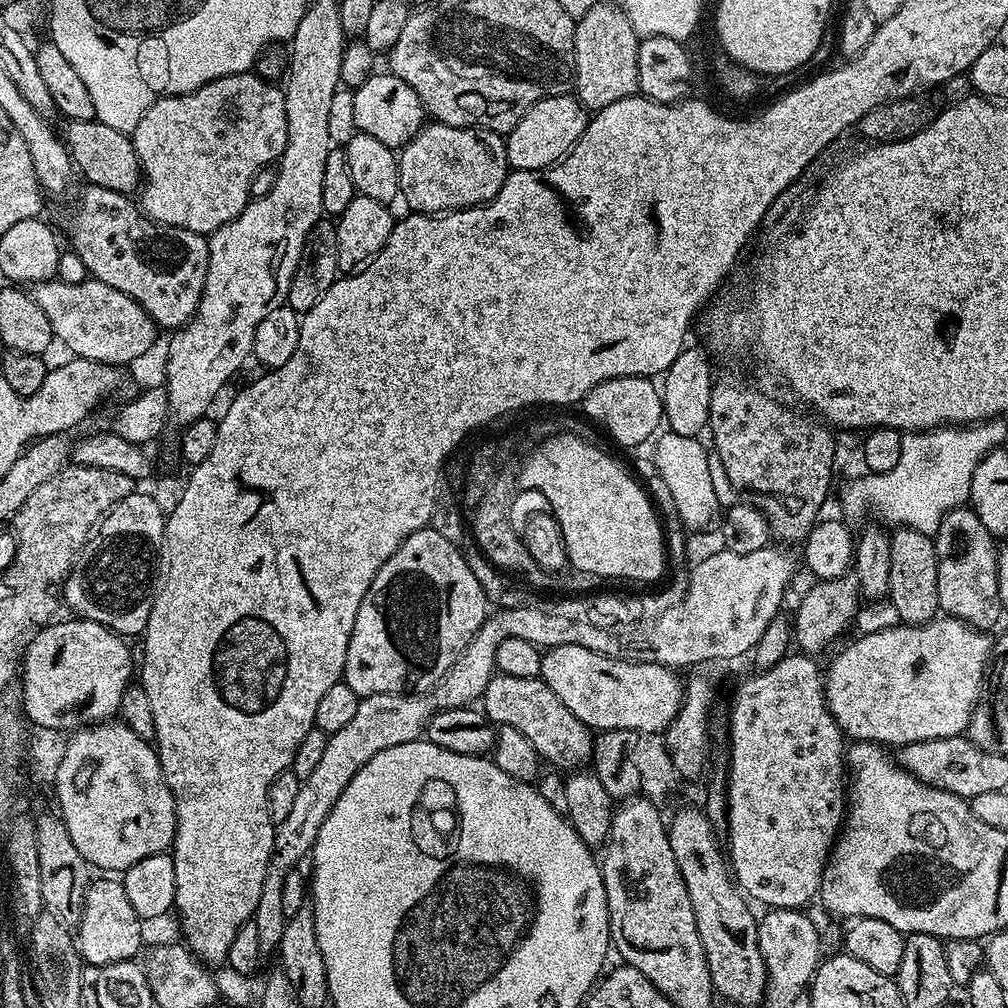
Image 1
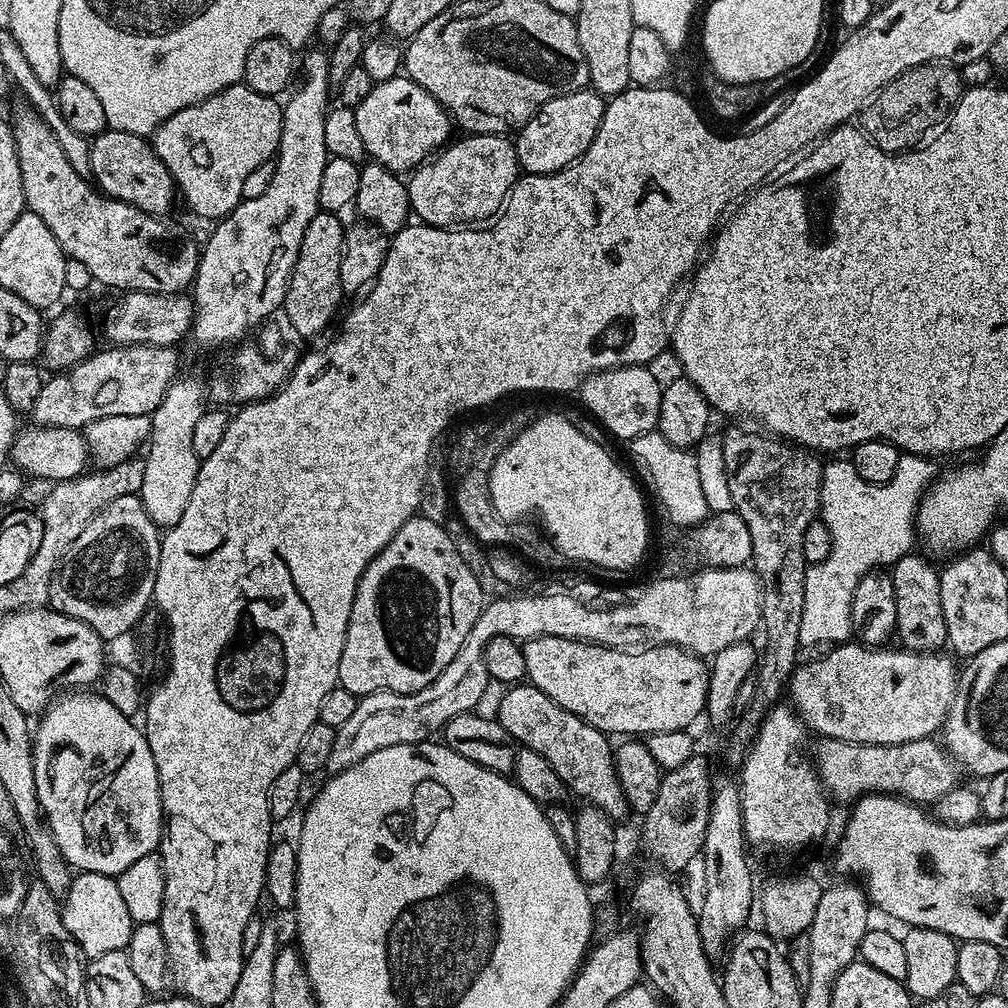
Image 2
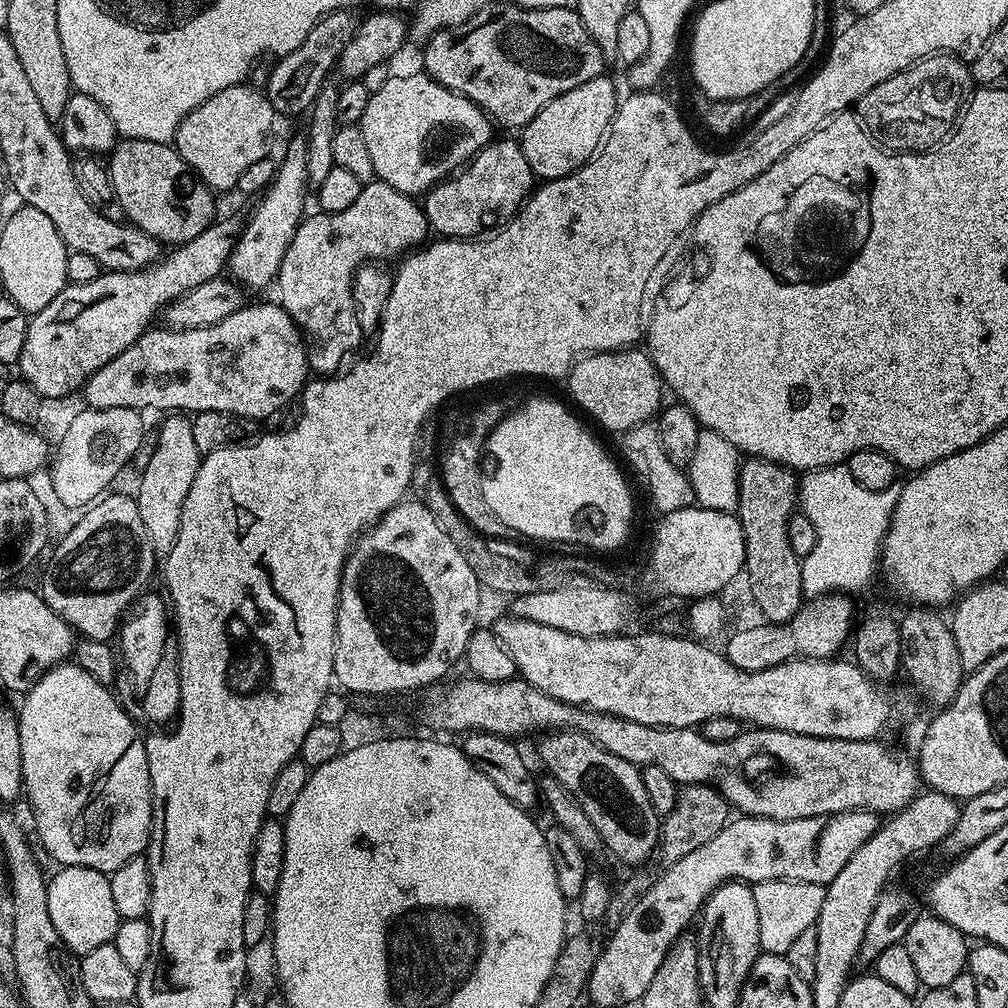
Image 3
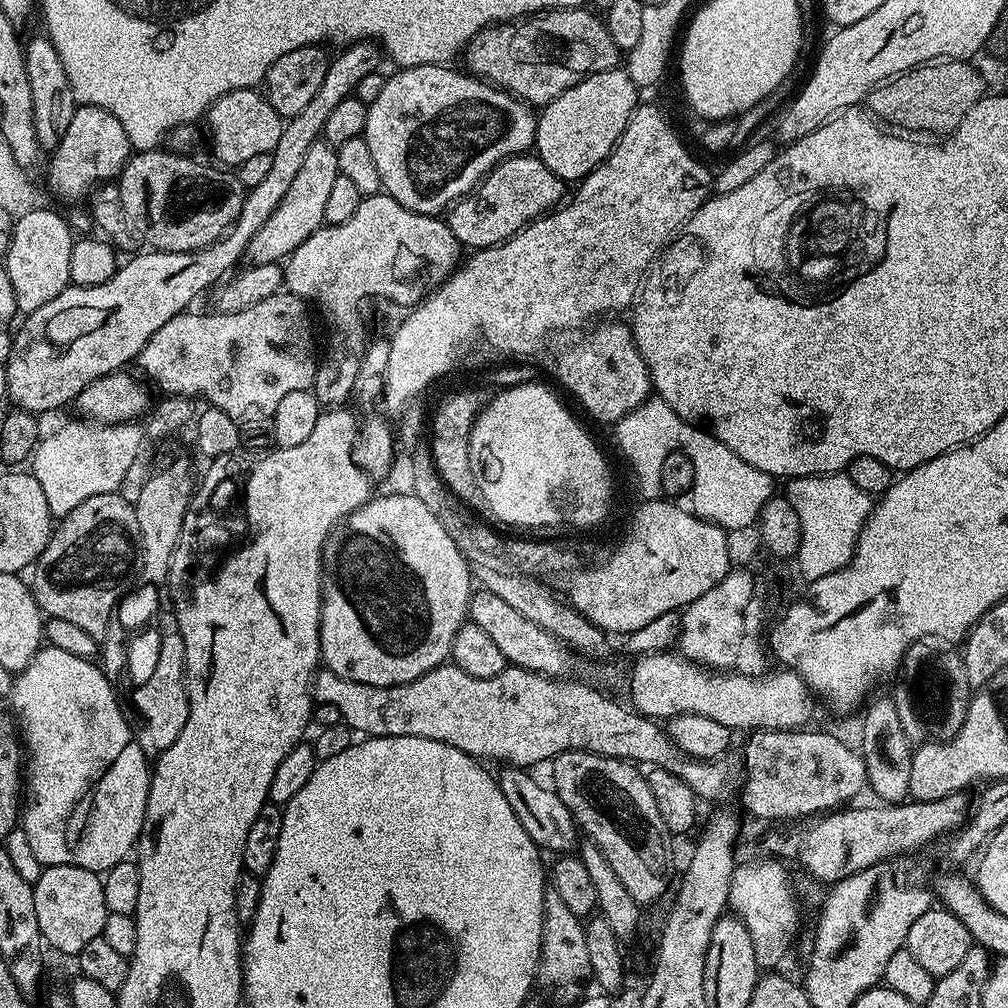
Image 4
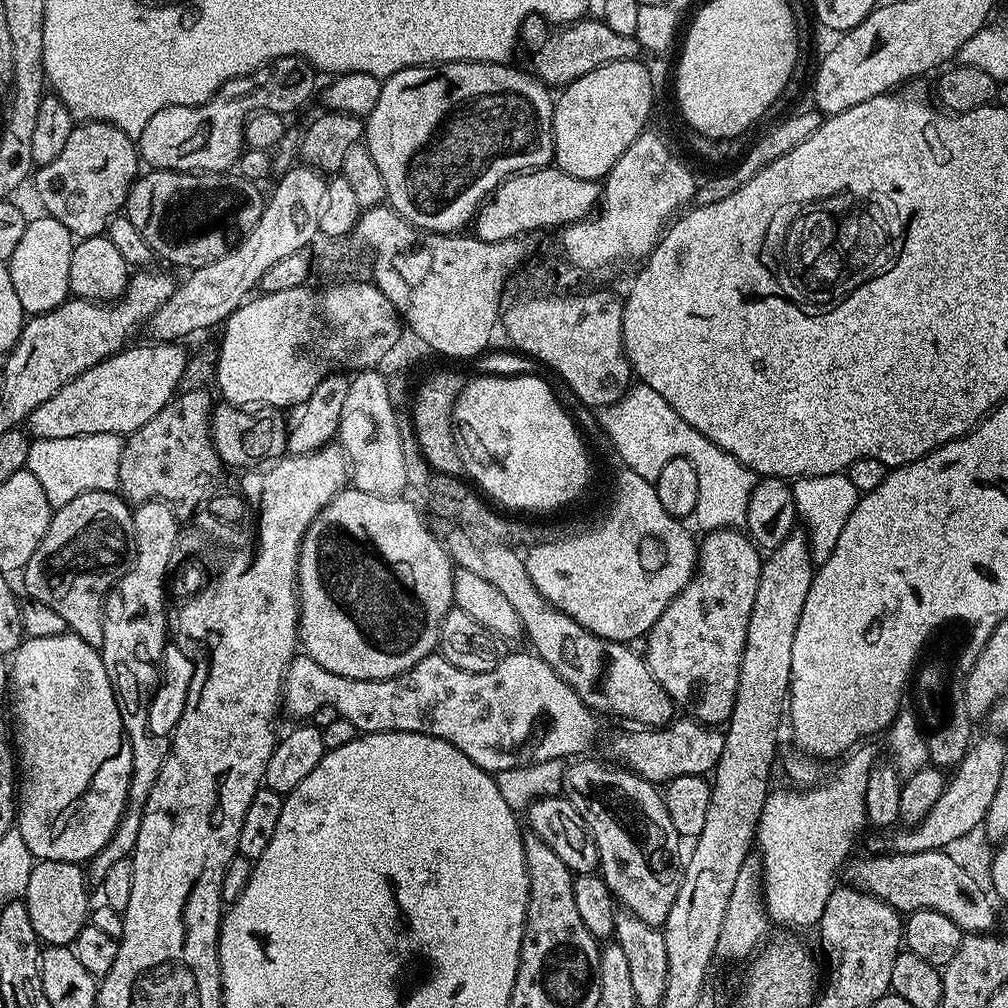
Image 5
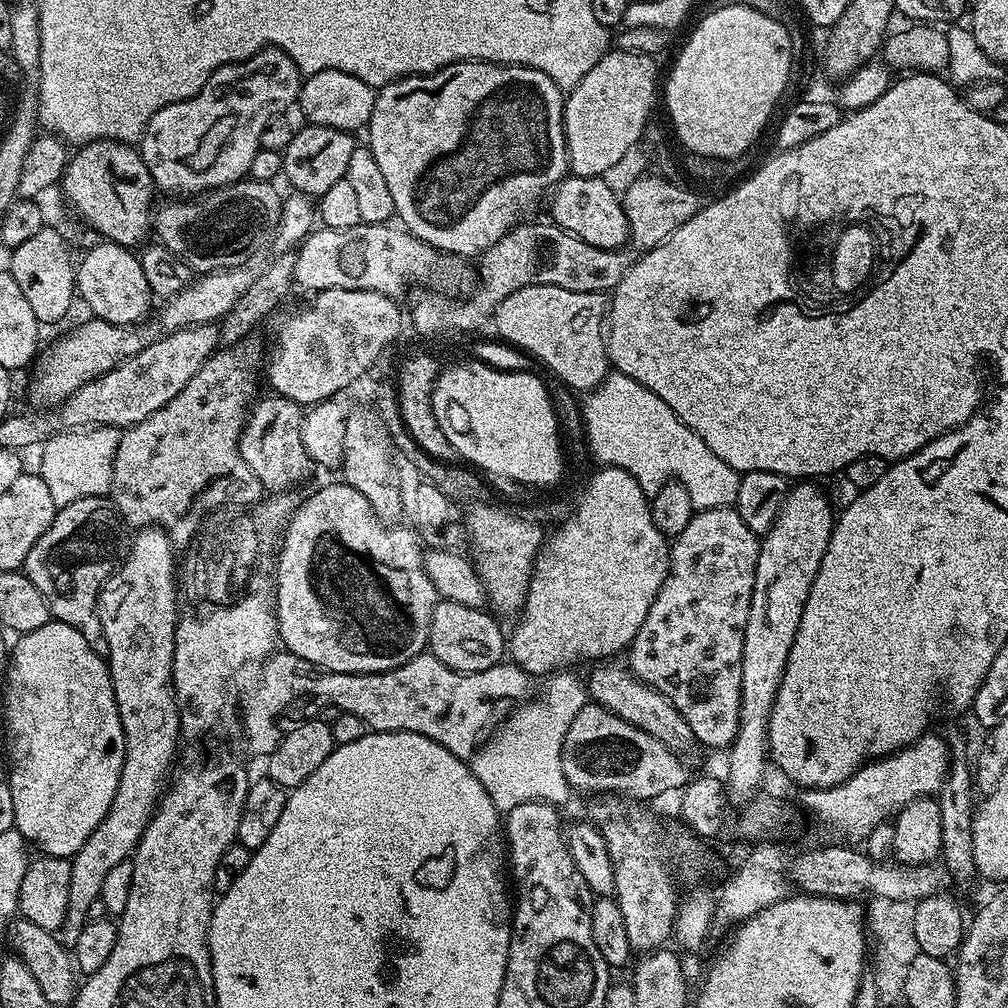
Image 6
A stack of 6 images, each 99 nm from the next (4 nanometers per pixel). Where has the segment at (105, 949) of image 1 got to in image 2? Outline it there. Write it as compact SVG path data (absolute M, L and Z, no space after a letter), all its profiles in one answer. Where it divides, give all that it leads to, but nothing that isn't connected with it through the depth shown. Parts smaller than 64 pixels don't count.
M77 871L73 875L72 885L62 897L60 917L81 953L88 958L125 951L134 927L116 877L97 872Z

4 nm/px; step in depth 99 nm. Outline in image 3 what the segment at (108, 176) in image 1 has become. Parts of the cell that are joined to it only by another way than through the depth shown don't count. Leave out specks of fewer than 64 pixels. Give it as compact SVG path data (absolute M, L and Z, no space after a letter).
M121 139L106 163L112 179L111 195L122 206L125 217L161 245L186 244L217 219L217 197L171 143Z

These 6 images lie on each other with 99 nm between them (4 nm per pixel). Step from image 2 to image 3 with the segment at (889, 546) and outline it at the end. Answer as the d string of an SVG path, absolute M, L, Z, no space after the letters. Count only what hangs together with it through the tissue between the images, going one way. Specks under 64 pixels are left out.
M847 463L805 471L798 480L798 508L810 518L818 542L800 562L805 597L856 594L872 580L881 563L884 539L892 521L900 488L866 490L854 482Z

